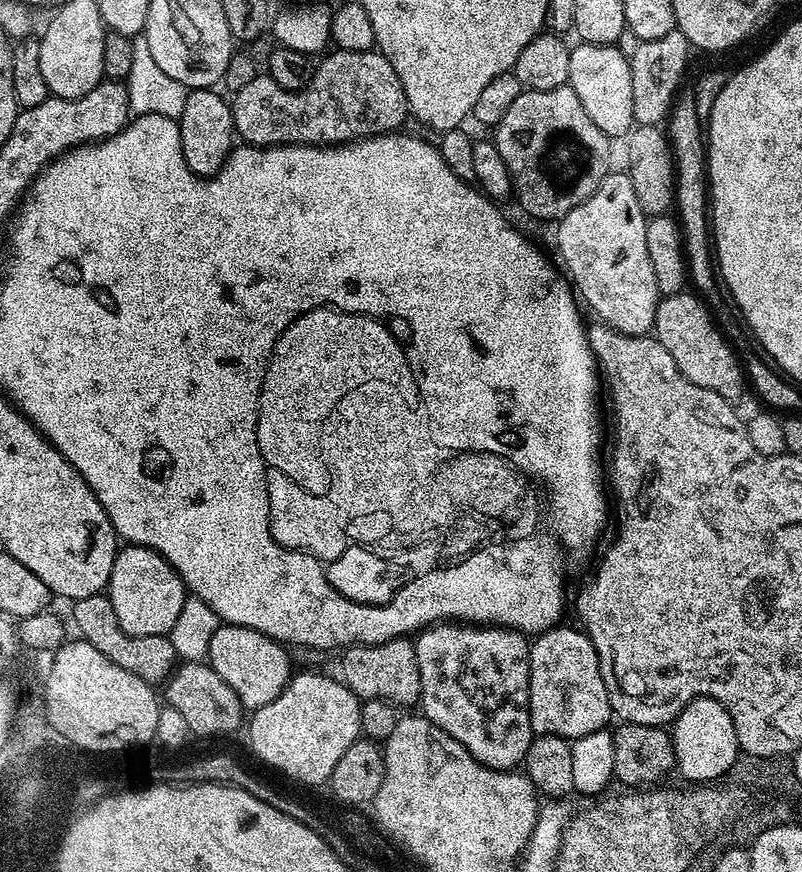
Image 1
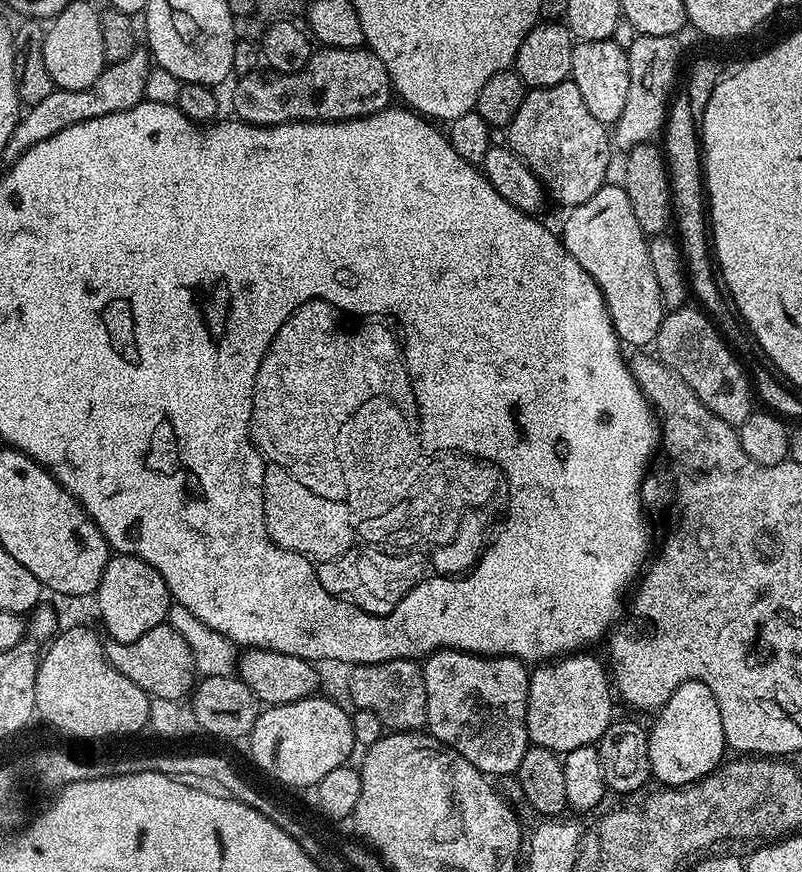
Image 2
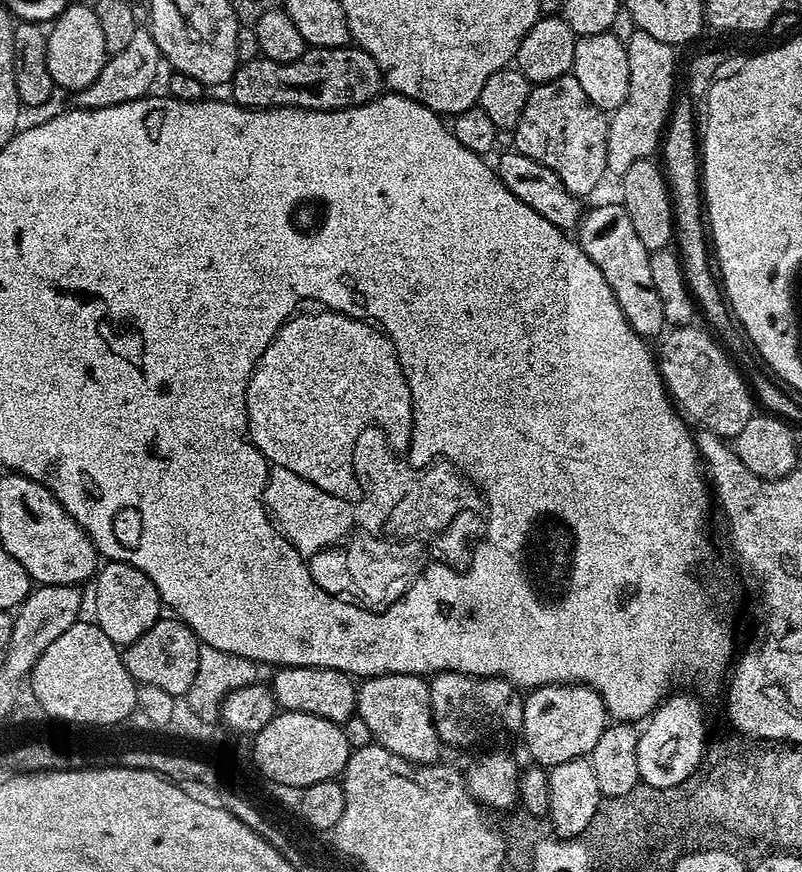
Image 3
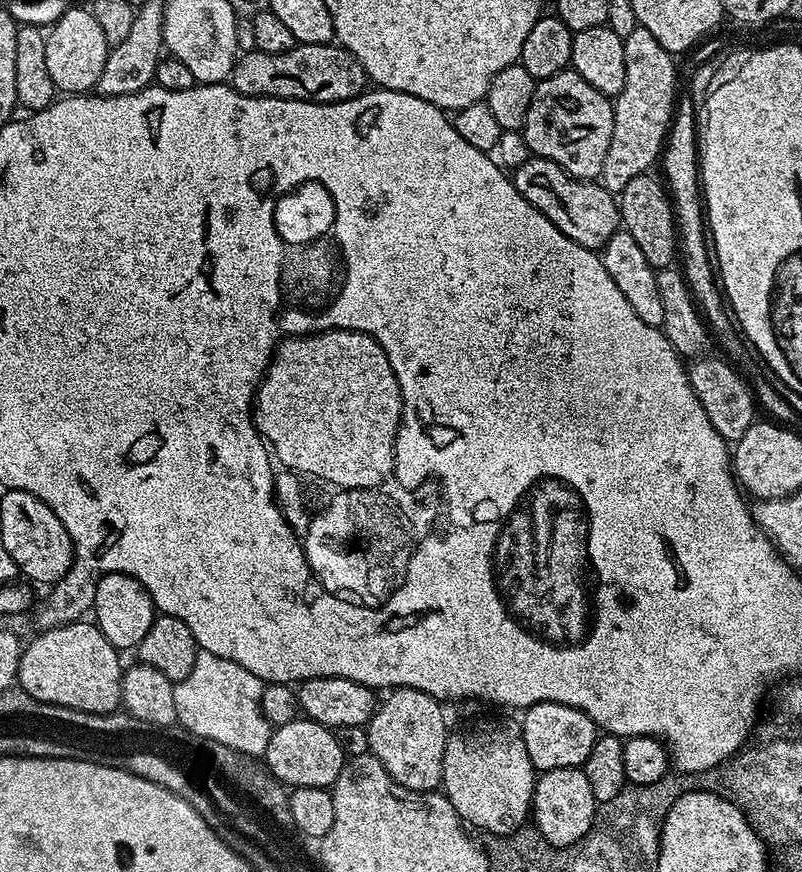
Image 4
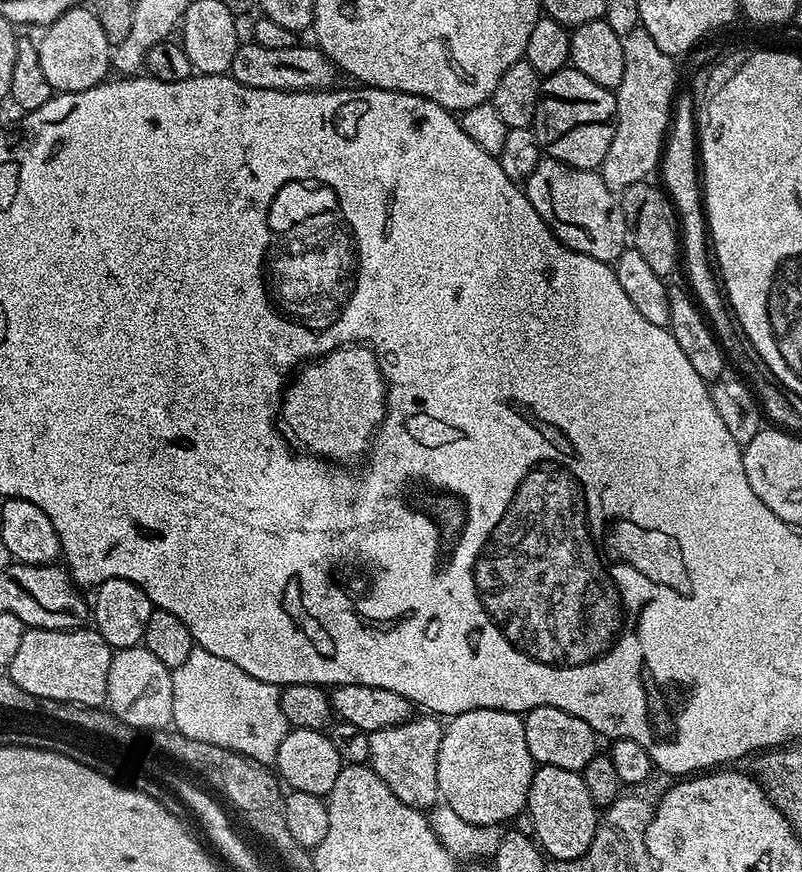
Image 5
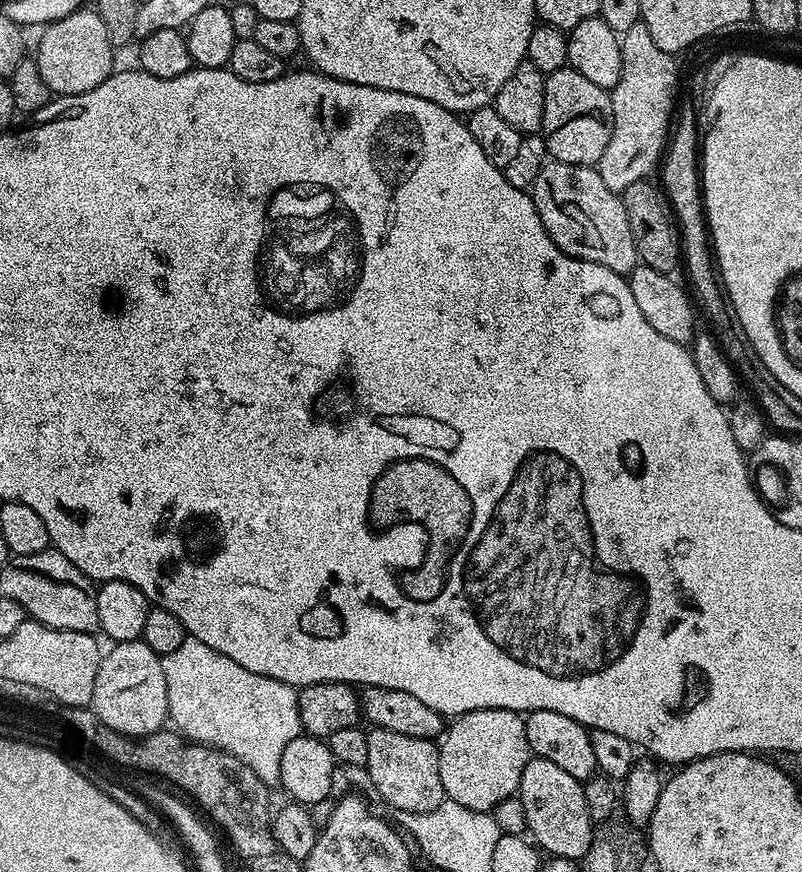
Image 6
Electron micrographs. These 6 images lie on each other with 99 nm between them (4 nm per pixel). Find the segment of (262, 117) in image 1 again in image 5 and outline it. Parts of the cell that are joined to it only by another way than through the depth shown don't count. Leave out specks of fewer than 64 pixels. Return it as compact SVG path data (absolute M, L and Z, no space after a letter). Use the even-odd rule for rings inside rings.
M255 42L241 44L234 54L230 74L242 86L250 86L254 90L282 90L283 92L319 92L328 90L337 83L338 69L335 64L322 54L315 46L303 48L303 43L297 42L294 46L286 46L282 50L270 50L270 46L258 46Z

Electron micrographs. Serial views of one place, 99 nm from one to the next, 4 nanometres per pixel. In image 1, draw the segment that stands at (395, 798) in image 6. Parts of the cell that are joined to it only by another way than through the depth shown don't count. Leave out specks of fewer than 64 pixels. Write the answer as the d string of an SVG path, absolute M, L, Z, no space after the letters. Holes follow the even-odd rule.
M411 639L387 640L381 644L358 644L343 649L340 668L344 671L342 682L357 700L389 700L391 704L415 705L420 699L422 682L418 674L416 646Z

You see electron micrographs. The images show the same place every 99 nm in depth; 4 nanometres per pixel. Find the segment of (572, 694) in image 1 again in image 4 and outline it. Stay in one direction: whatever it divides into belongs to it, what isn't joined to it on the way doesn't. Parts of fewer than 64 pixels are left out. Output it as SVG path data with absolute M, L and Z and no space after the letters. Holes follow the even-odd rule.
M534 704L523 716L526 751L537 773L584 765L598 735L596 723L584 711L561 704Z

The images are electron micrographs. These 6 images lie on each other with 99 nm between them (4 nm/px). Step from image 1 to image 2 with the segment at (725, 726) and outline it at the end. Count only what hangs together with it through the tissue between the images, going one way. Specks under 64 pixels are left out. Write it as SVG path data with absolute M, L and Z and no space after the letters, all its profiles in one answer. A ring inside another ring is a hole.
M687 680L670 694L670 698L655 713L656 721L650 724L648 733L648 749L650 750L650 766L652 776L661 785L679 786L681 784L693 784L695 780L703 780L705 776L712 775L720 767L725 759L726 745L724 743L724 731L722 730L722 714L718 710L718 702L706 686L706 682Z

